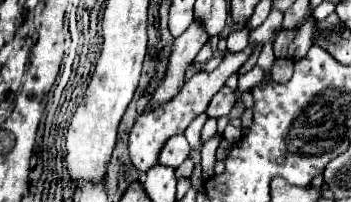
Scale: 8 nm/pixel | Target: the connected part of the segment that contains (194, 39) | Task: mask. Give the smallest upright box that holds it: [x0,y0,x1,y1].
[146,22,208,110]

